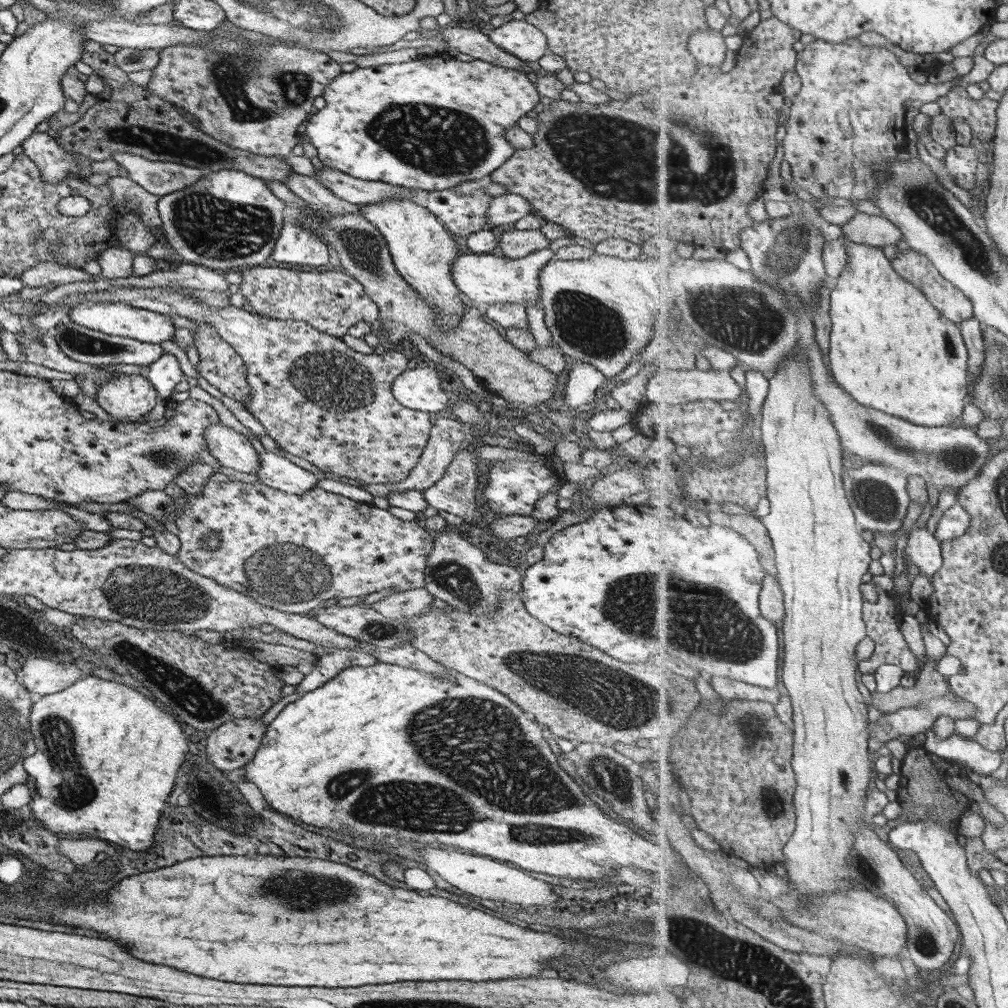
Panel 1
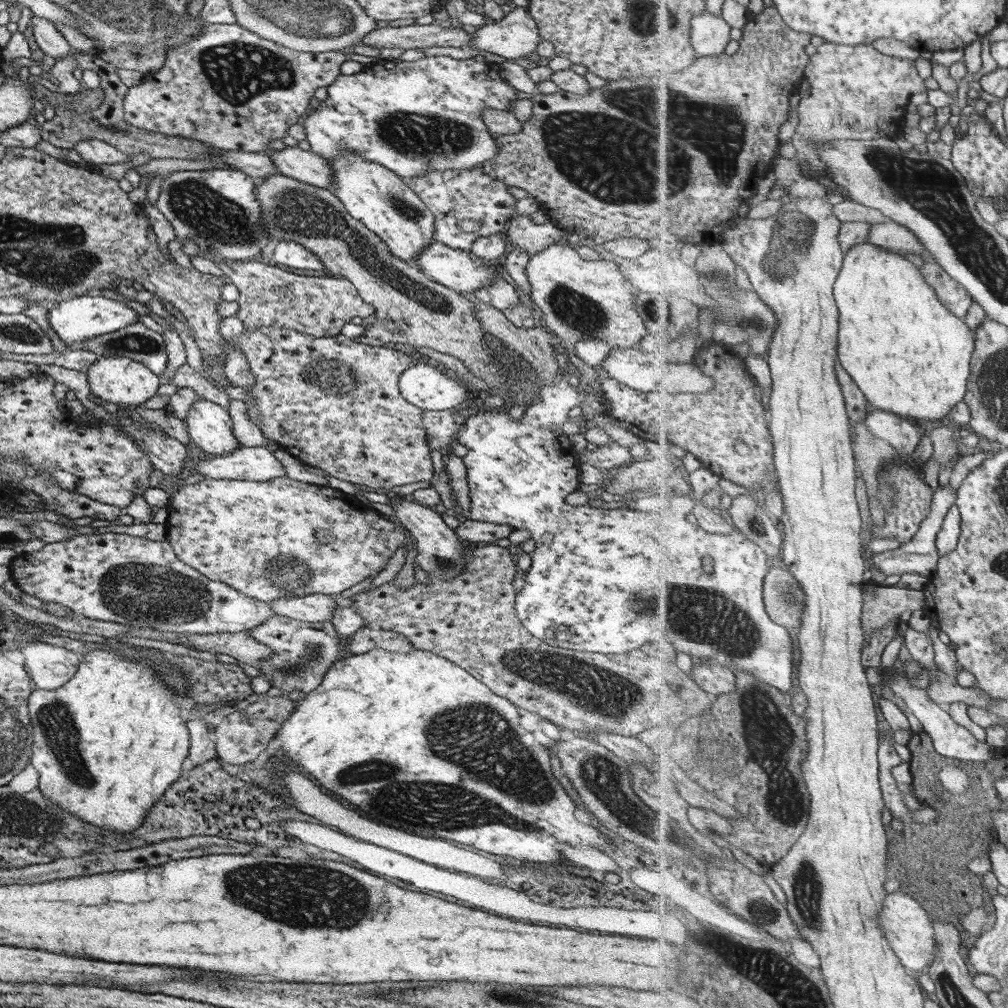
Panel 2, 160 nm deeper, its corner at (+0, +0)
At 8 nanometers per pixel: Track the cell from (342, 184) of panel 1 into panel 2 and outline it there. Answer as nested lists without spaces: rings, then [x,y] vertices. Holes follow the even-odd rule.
[[[279,144],[273,147],[269,158],[278,174],[332,192],[330,164],[319,155],[301,150],[297,146]]]

